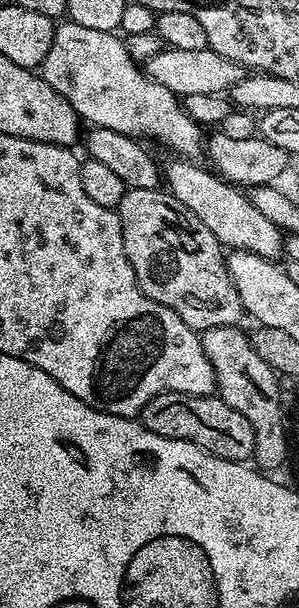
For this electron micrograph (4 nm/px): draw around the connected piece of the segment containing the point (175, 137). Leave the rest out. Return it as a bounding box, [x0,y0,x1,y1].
[39,21,207,161]

